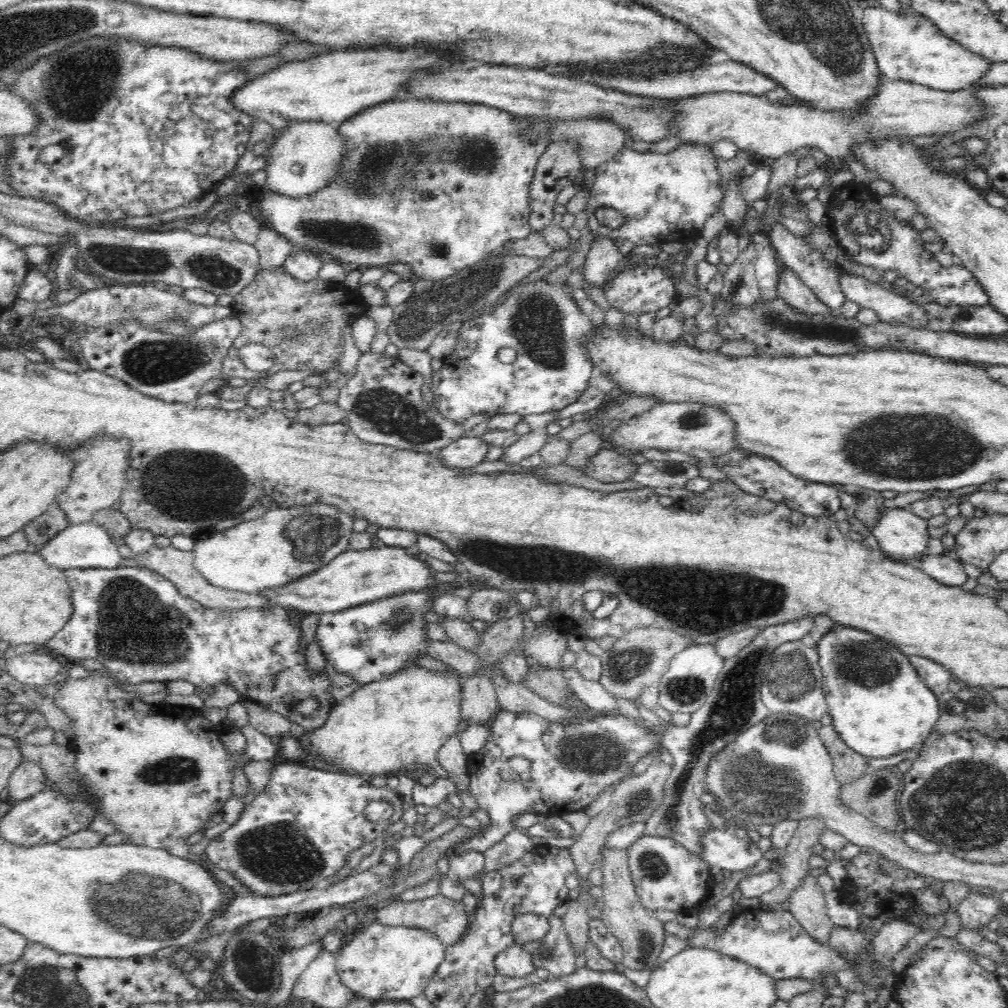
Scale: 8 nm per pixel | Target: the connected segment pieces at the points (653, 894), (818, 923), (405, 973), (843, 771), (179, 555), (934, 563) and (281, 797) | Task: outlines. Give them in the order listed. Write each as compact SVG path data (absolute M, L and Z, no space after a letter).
M644 834L627 848L627 853L632 883L649 912L668 910L690 915L709 898L712 883L709 866L682 843L670 837Z
M807 875L796 892L790 896L789 912L817 942L828 946L834 928L828 917L825 897L816 876Z
M369 920L360 929L346 935L343 947L336 954L335 967L342 981L356 996L379 1001L409 1000L425 991L428 981L444 961L446 946L432 932L406 926L385 926Z
M831 724L818 728L818 734L828 749L834 764L834 775L842 787L868 772L868 757L854 752Z
M171 545L168 548L158 548L152 546L148 552L144 554L133 555L137 559L138 567L150 569L154 572L162 574L166 579L170 580L174 587L178 589L180 594L194 599L200 604L208 608L224 608L225 610L242 610L244 608L266 608L271 606L270 601L266 601L264 595L260 593L250 594L247 592L231 591L210 584L198 569L194 567L194 549L189 551L178 550Z
M945 554L928 555L915 565L928 576L946 586L960 587L969 578L962 567L962 562Z
M277 761L266 790L257 794L250 804L245 804L234 824L220 836L209 839L203 862L234 874L250 895L274 897L314 889L345 868L348 852L372 842L389 826L388 822L382 822L380 826L374 823L366 825L364 810L374 801L390 803L394 806L394 816L389 819L394 822L401 820L402 801L395 790L387 786L373 786L363 775L334 773Z

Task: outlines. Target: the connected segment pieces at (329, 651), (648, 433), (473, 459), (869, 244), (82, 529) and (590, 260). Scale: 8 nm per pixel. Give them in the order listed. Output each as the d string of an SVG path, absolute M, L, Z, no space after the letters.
M427 587L386 596L340 612L322 613L315 640L328 664L339 674L347 675L362 685L386 680L398 670L416 665L410 664L411 658L425 654L427 622L423 616L432 610L435 598Z
M674 402L674 404L655 405L652 409L626 420L614 435L605 439L606 445L621 453L639 453L642 449L674 450L698 458L700 477L714 483L729 480L723 470L715 467L715 459L738 449L734 440L734 420L714 406L704 406L696 402Z
M465 436L438 452L440 461L448 468L470 469L484 462L490 445L482 438Z
M855 181L842 184L832 192L827 216L829 218L829 228L836 237L839 245L846 250L853 259L860 264L874 267L877 271L896 270L901 277L916 286L924 288L928 296L936 304L942 306L984 306L989 304L989 296L976 280L976 277L958 261L950 267L941 266L934 254L924 249L925 241L921 237L920 231L910 224L909 220L902 222L884 209L876 198L876 193L867 183L856 183Z
M84 522L83 524L71 525L69 528L62 530L42 549L36 549L35 552L46 560L46 563L62 570L71 568L111 569L119 567L122 560L114 541L102 526Z
M598 235L591 244L591 249L585 258L580 271L584 276L584 283L597 288L609 287L608 278L615 274L615 268L624 258L618 251L615 241L604 235Z

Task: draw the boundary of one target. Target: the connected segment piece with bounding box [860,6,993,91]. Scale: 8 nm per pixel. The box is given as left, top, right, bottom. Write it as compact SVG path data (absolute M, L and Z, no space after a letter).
M884 7L862 10L864 25L879 71L885 77L920 84L939 91L959 91L971 88L990 70L990 60L965 50L955 40L944 36L924 15L890 12Z

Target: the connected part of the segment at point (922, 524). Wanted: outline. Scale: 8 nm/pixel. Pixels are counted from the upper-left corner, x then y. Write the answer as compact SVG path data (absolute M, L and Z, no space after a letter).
M885 508L878 521L871 534L890 559L906 563L926 552L928 522L910 508Z

